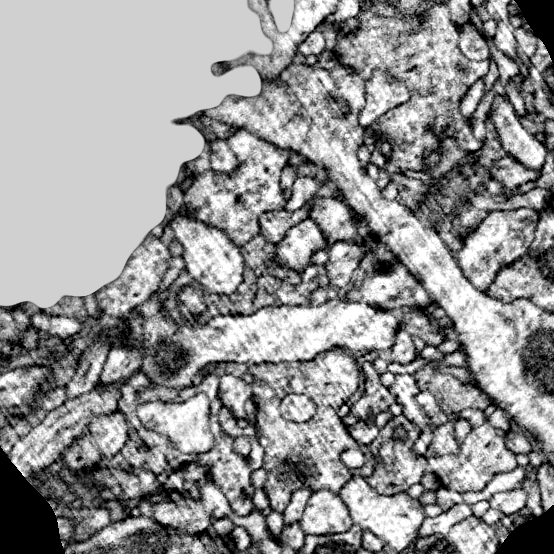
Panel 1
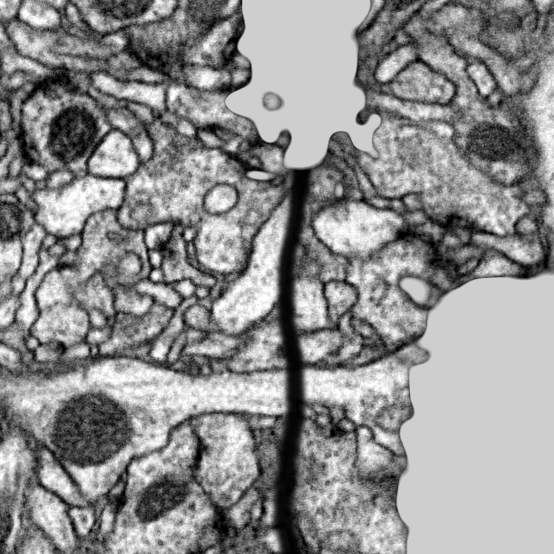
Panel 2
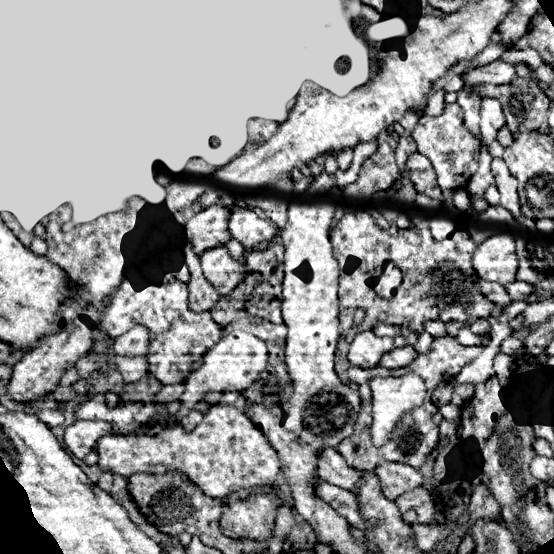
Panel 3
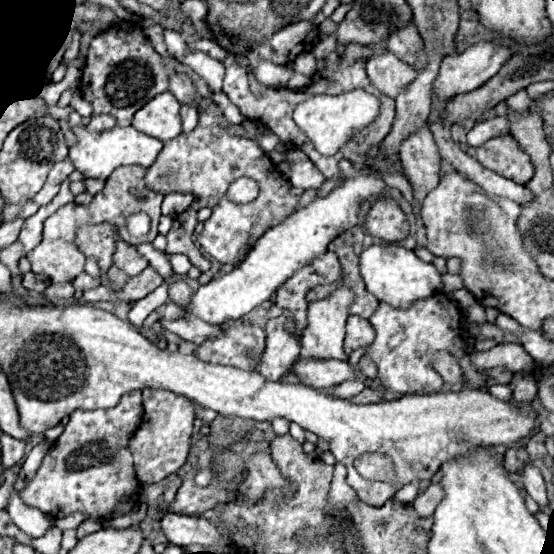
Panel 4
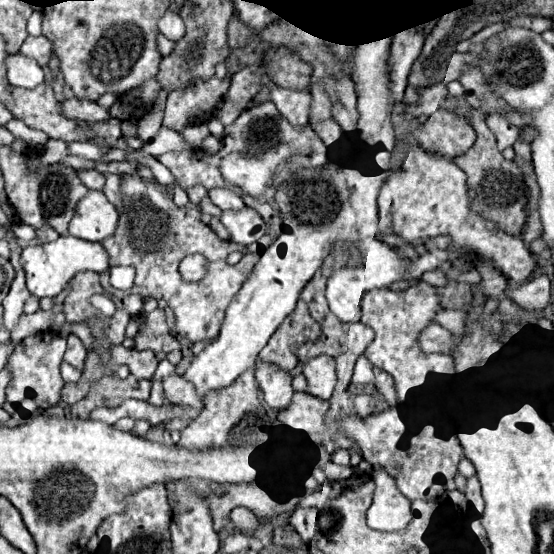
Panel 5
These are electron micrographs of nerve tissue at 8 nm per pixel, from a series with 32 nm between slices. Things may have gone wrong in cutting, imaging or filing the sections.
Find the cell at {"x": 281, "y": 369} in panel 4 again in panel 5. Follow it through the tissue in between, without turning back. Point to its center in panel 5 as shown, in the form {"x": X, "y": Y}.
{"x": 277, "y": 384}

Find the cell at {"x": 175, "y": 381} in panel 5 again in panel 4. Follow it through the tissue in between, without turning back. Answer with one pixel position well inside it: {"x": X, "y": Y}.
{"x": 179, "y": 293}

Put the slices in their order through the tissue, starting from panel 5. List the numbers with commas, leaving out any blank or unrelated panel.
5, 3, 1, 2, 4

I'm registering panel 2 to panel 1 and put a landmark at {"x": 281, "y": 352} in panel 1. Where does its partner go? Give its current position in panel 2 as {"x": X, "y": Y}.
{"x": 277, "y": 220}

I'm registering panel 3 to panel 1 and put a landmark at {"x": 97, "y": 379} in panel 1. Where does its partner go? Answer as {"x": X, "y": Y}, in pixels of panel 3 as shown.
{"x": 339, "y": 488}

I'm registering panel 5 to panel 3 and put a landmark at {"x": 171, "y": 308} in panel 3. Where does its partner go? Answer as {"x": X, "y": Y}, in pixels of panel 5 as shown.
{"x": 389, "y": 345}

